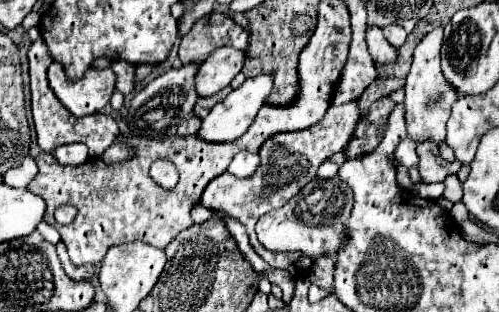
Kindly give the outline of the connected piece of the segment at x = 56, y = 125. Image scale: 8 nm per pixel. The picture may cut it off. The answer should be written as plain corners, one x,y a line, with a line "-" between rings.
37,38
29,52
29,74
31,74
31,106
33,106
33,120
35,120
35,130
37,130
37,140
39,140
39,148
43,152
53,152
55,148
63,146
63,144
71,144
71,142
83,142
89,148
91,156
99,156
103,154
111,144
113,144
113,136
119,130
117,122
107,116
107,114
91,114
91,116
83,116
77,118
73,114
69,114
69,110
65,110
65,106
61,106
61,102
57,102
55,94
49,90
47,78
45,78
45,70
49,68
49,62
53,62
49,58
49,50
43,42
43,38

